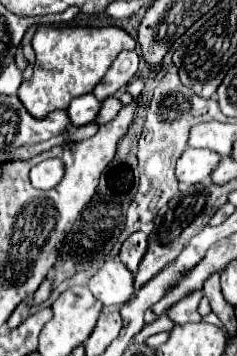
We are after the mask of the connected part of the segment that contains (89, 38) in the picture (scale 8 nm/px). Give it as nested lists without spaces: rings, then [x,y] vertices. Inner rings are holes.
[[[38,27],[32,39],[32,47],[36,51],[34,75],[20,85],[16,95],[20,97],[22,105],[32,117],[44,119],[48,113],[56,109],[68,109],[74,97],[92,91],[106,75],[118,53],[124,49],[134,49],[136,41],[118,27],[102,27],[102,29]]]

